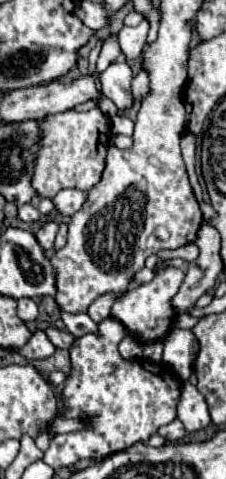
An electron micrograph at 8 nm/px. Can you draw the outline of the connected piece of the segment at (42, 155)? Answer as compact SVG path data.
M74 109L46 116L39 121L39 151L31 185L39 199L53 199L63 189L89 193L101 179L109 147L111 127L99 109L77 113Z

